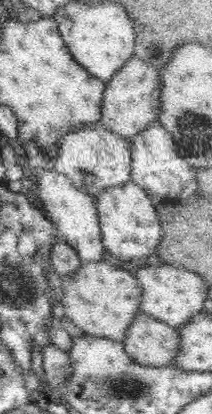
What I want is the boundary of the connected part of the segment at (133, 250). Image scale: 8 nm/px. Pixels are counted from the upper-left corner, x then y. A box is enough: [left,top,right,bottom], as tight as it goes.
[96,181,165,268]

